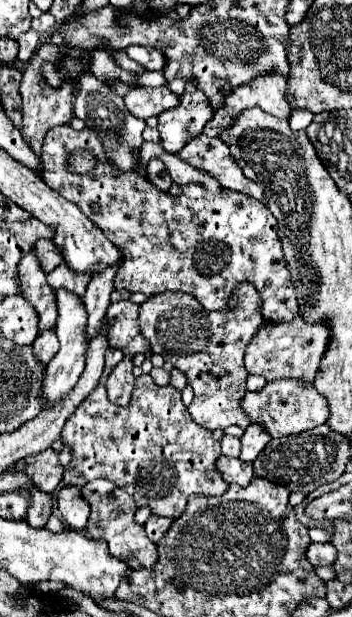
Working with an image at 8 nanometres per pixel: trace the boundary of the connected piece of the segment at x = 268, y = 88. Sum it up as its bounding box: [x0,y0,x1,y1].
[203,73,291,137]

